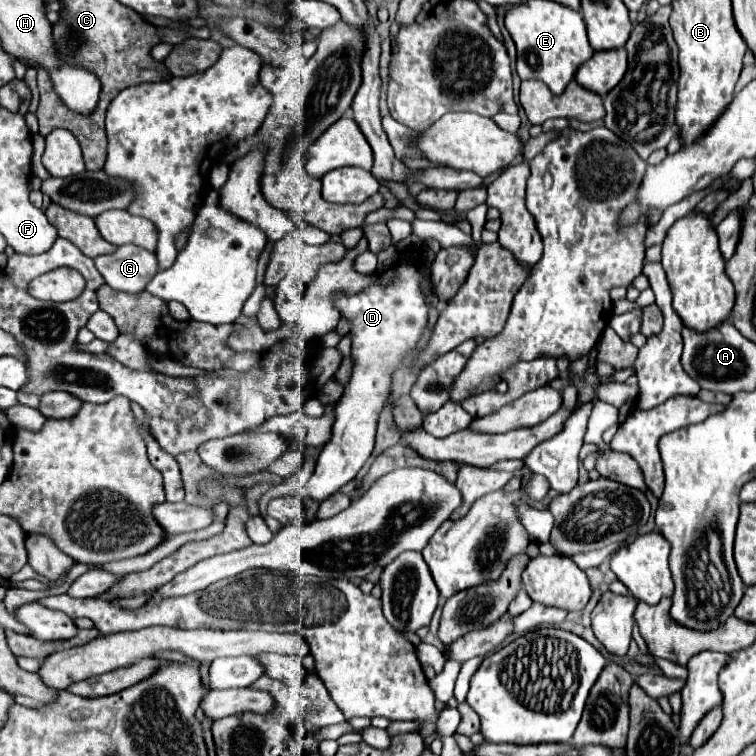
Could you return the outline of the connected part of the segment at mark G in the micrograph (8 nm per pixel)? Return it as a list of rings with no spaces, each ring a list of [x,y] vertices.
[[[136,244],[118,246],[112,254],[96,256],[94,264],[108,286],[130,294],[144,290],[144,284],[148,284],[158,270],[154,252],[148,252]]]

